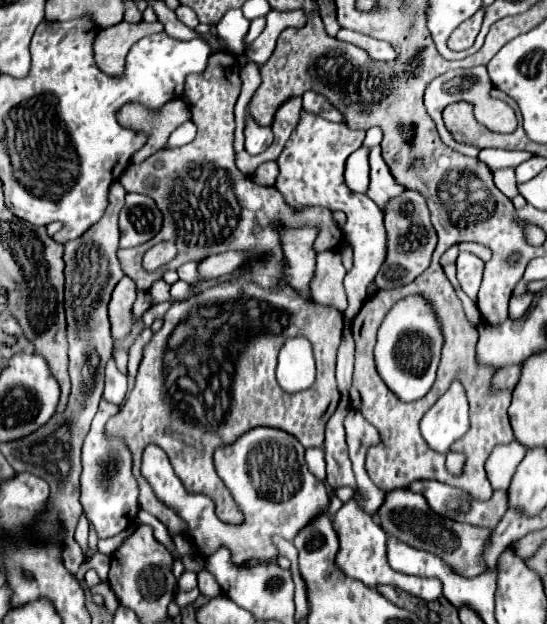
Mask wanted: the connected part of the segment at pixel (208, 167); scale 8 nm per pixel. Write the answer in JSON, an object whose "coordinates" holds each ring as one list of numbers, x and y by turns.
{"coordinates":[[227,52,211,54,209,66,203,72,203,76,189,74,185,79,183,100,189,104,189,108,193,112,191,120,193,120,193,124,197,124,197,138,191,144,181,146,181,148,159,150,141,164,129,164,127,170,123,172,123,176,119,178,119,182,127,188,127,192,137,192,137,194,145,194,145,196,153,198,157,202,157,206,161,208,163,218,165,218,161,232,151,242,145,242,145,244,129,248,129,250,119,250,119,260,123,264,123,272,127,276,131,276,135,282,147,282,147,280,153,282,155,274,149,276,143,270,141,260,143,260,143,254,151,246,155,246,157,242,163,242,163,240,177,242,177,250,179,250,175,262,169,264,167,268,175,268,175,266,181,266,185,262,201,262,211,254,221,254,227,250,251,250,251,248,263,248,263,250,273,248,275,252,283,250,277,226,281,224,285,228,291,228,289,222,293,220,291,218,293,214,289,214,281,192,275,186,255,184,251,180,251,176,243,174,235,166,233,106,235,106,235,100,239,96,239,90,241,90,241,80,239,80,239,64,237,64,235,56,231,56]]}

